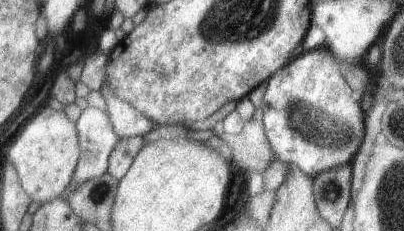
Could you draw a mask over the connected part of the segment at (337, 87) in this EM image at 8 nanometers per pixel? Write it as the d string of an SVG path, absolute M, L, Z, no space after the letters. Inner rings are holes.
M328 46L311 52L302 52L267 81L261 108L264 112L265 134L278 161L295 164L310 177L345 164L352 165L365 136L365 117L353 88L343 78L337 58L329 52Z

